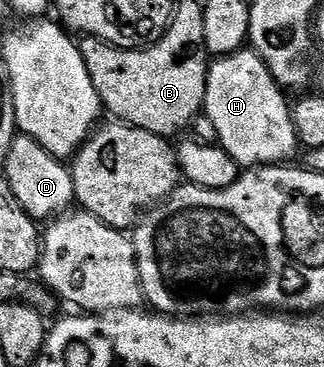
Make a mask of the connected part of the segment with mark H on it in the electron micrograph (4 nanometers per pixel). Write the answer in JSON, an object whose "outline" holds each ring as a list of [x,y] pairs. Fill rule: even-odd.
{"outline":[[[243,48],[230,56],[219,57],[211,63],[205,86],[203,113],[216,129],[219,147],[222,147],[239,167],[276,166],[289,161],[286,159],[292,157],[295,150],[299,149],[292,108],[285,96],[287,95],[272,78],[264,61],[253,49]]]}

